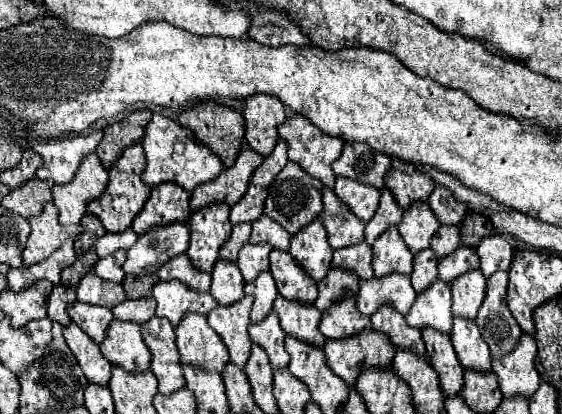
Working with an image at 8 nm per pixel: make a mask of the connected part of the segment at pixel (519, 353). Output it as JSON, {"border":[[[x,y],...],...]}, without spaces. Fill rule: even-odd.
{"border":[[[523,334],[521,342],[511,354],[493,360],[493,372],[505,398],[531,398],[535,394],[537,386],[541,384],[539,372],[535,368],[535,356],[535,338]]]}

